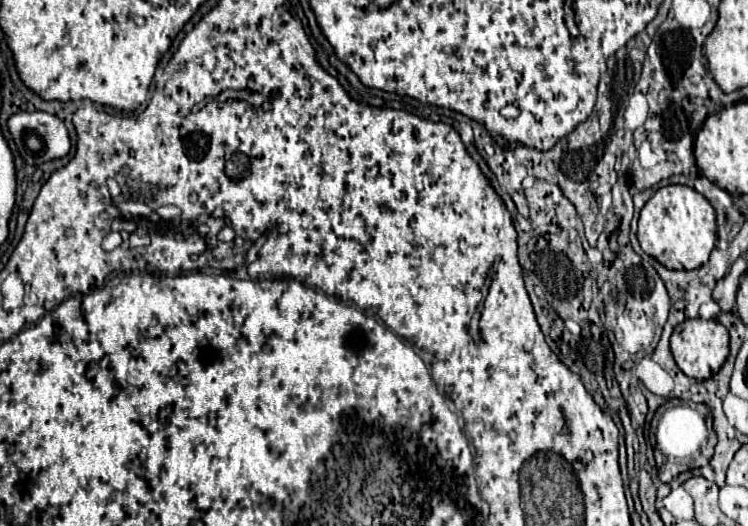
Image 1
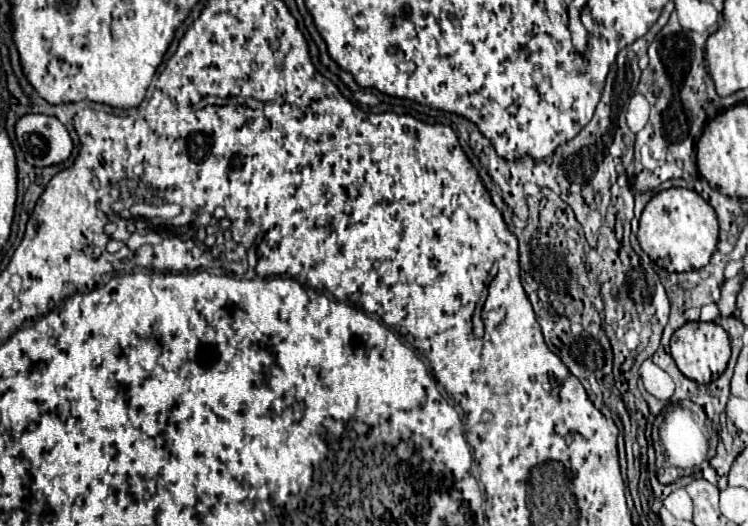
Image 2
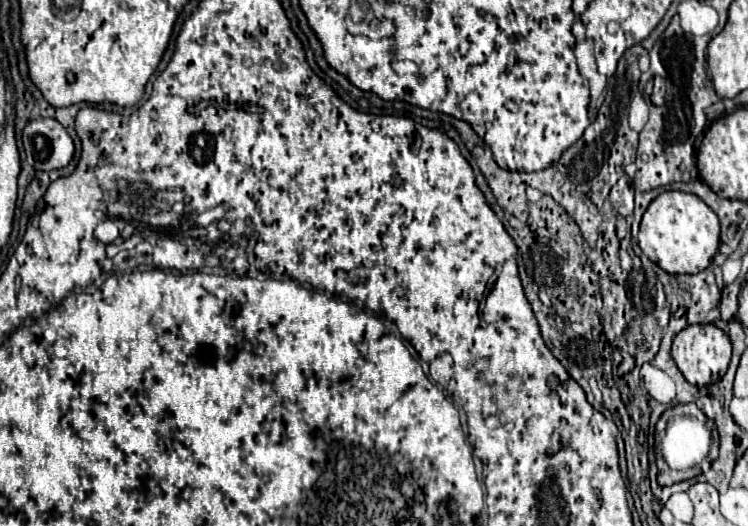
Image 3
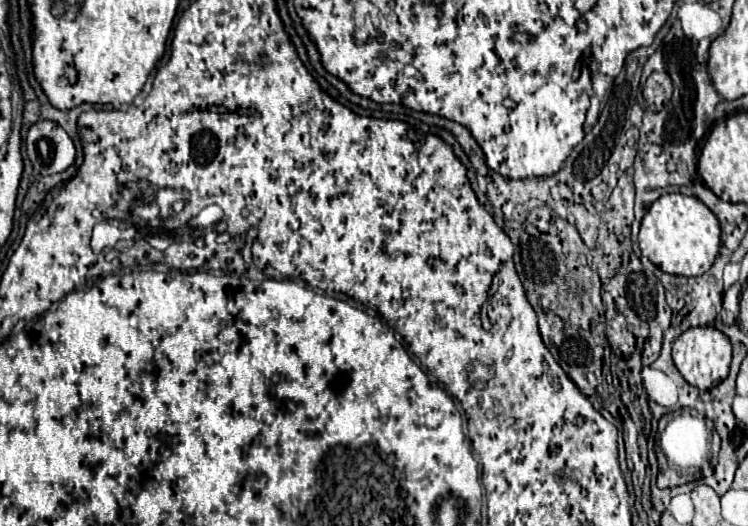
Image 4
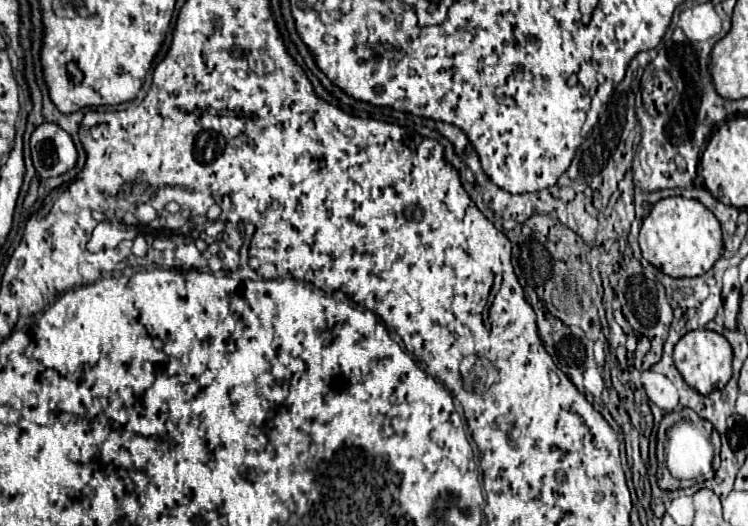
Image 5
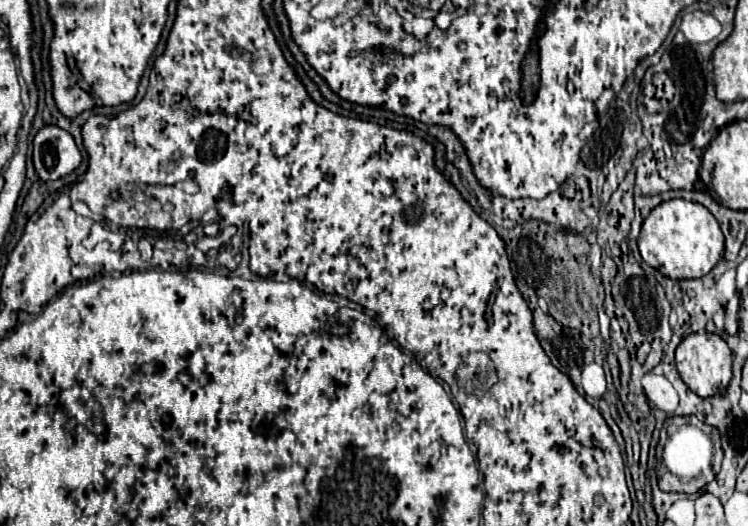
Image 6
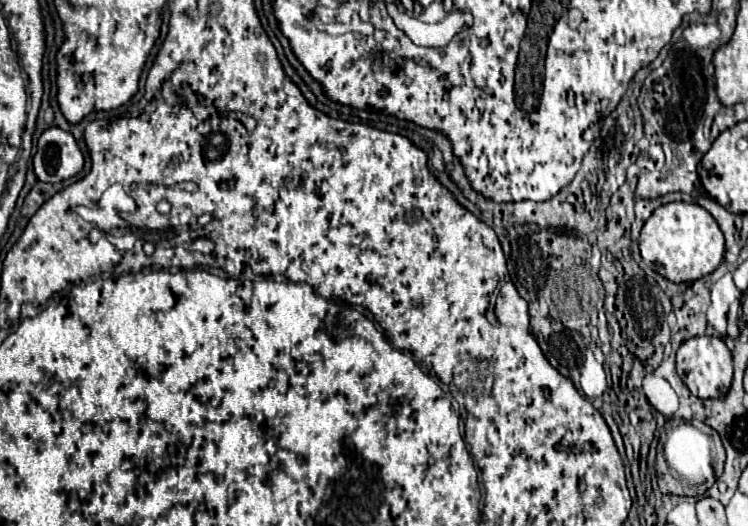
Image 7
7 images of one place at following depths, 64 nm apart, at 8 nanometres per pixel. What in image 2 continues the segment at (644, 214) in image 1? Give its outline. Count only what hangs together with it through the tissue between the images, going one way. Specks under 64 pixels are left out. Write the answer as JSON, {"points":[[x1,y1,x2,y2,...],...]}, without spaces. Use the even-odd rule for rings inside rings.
{"points":[[668,188,652,196,640,216,638,242,642,250,668,272,700,270,710,262,718,244,718,220,714,208,688,188]]}

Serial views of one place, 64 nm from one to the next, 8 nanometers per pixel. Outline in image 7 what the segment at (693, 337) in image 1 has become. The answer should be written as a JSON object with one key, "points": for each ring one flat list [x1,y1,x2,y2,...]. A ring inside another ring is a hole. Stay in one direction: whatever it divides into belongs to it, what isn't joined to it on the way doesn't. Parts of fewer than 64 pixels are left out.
{"points":[[694,336,676,352,676,370,688,390,698,398,720,398,728,392,732,382,732,352,718,336]]}

